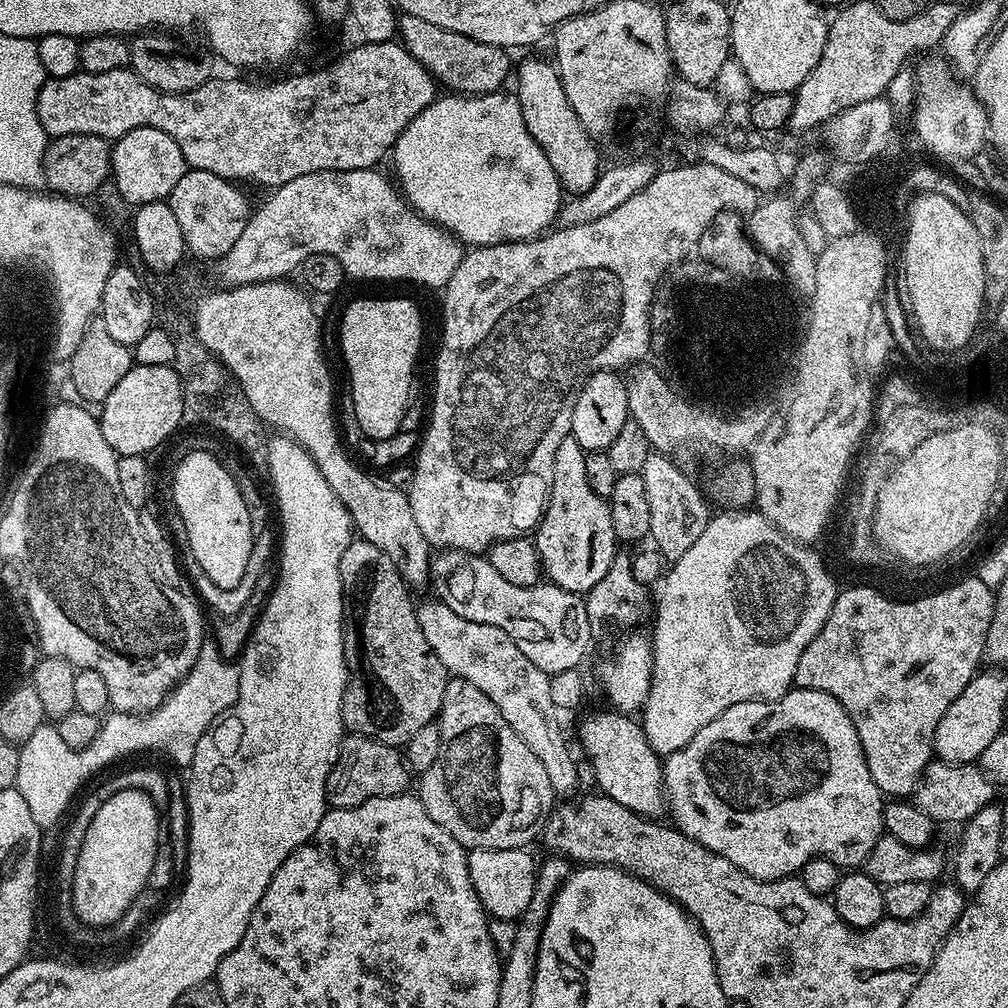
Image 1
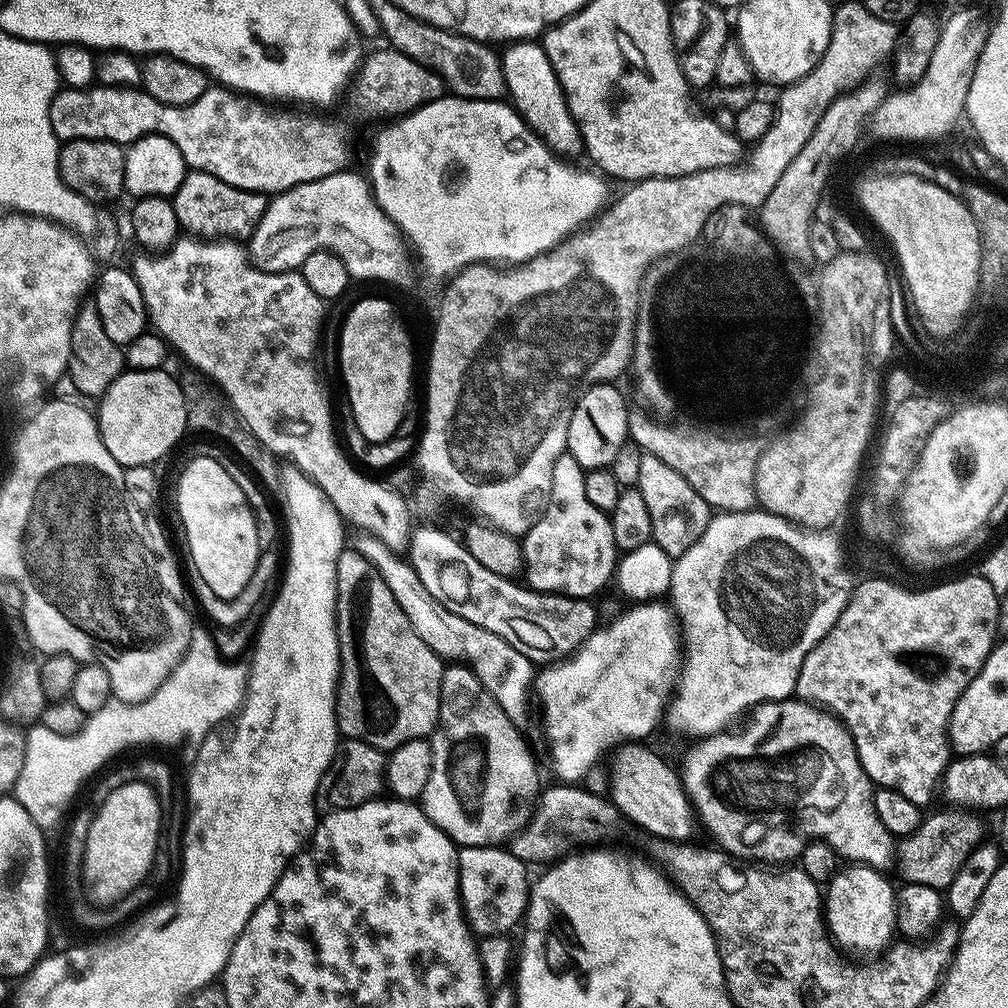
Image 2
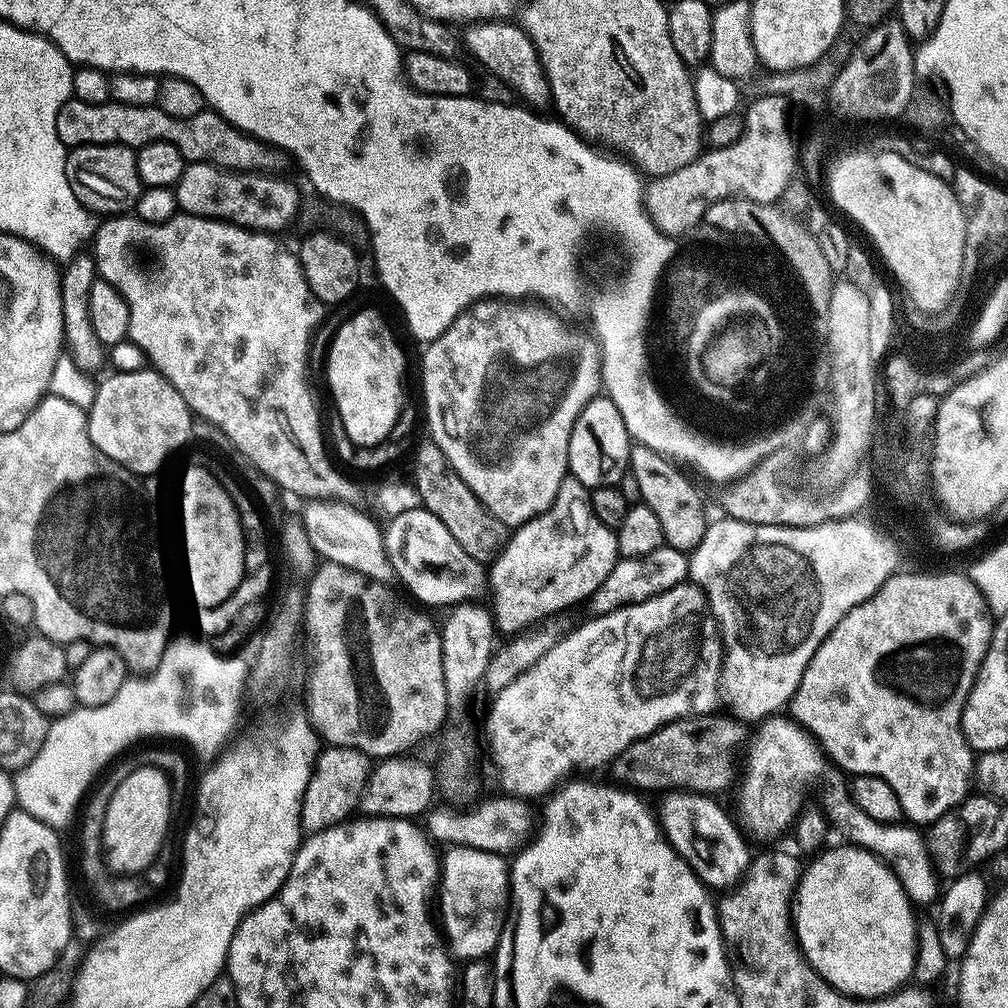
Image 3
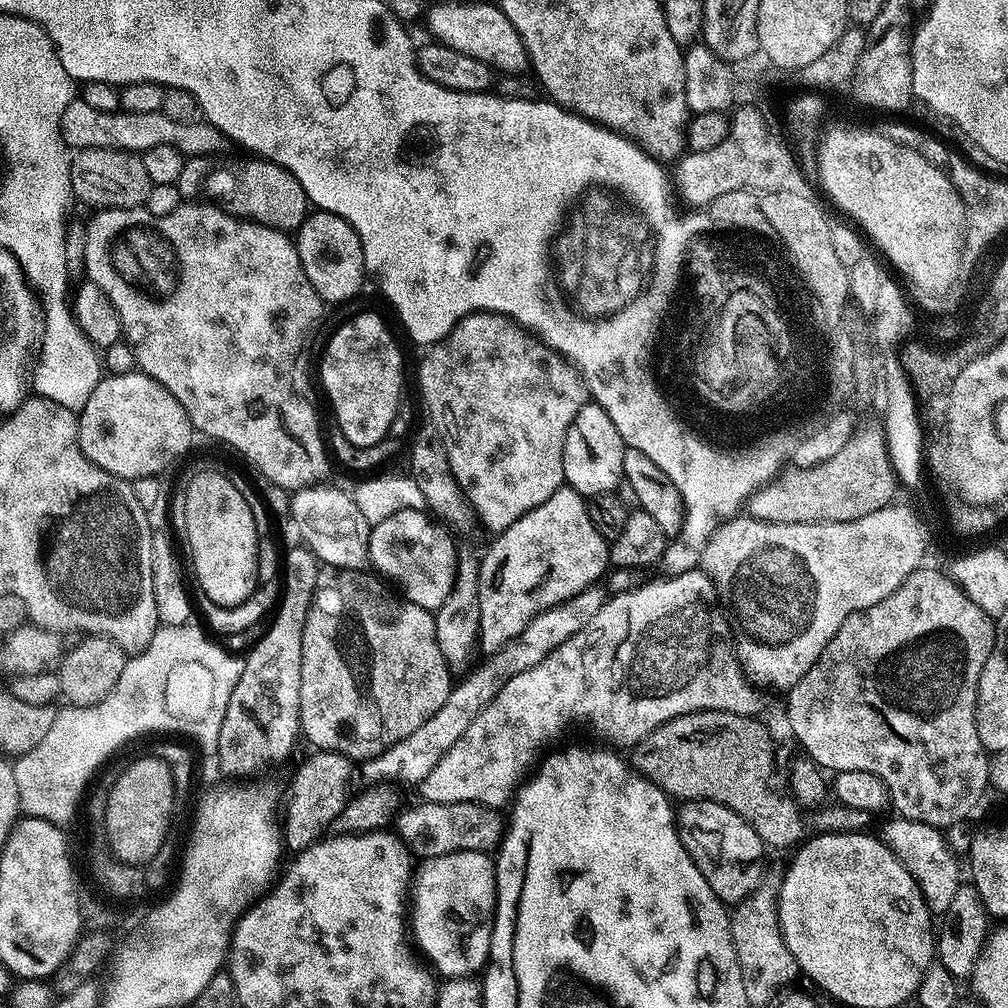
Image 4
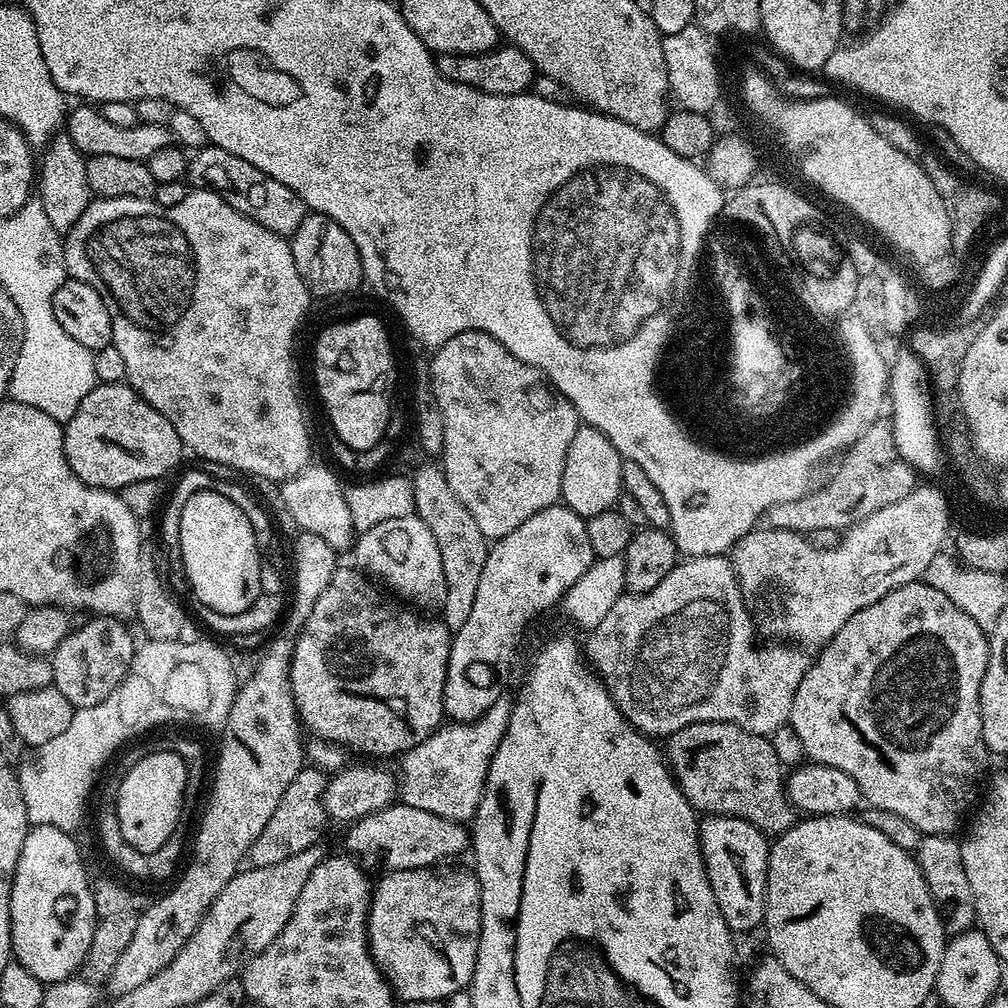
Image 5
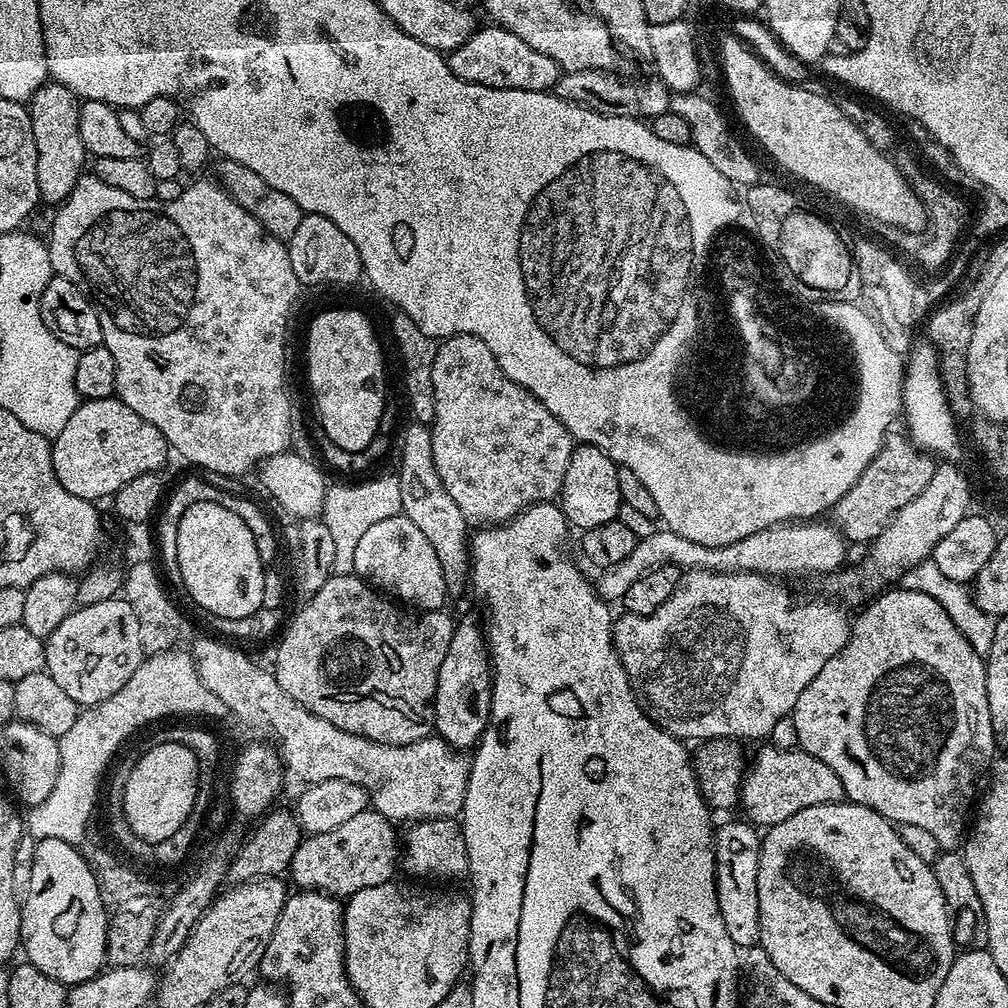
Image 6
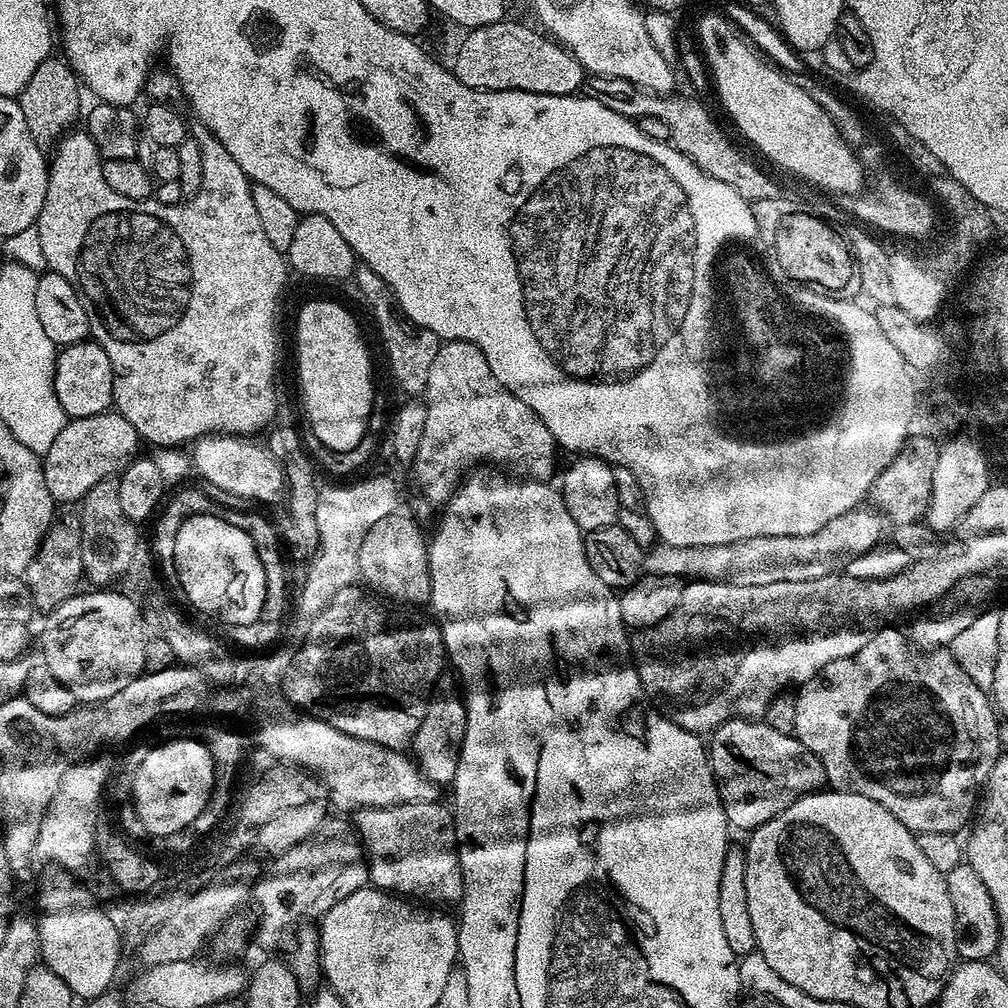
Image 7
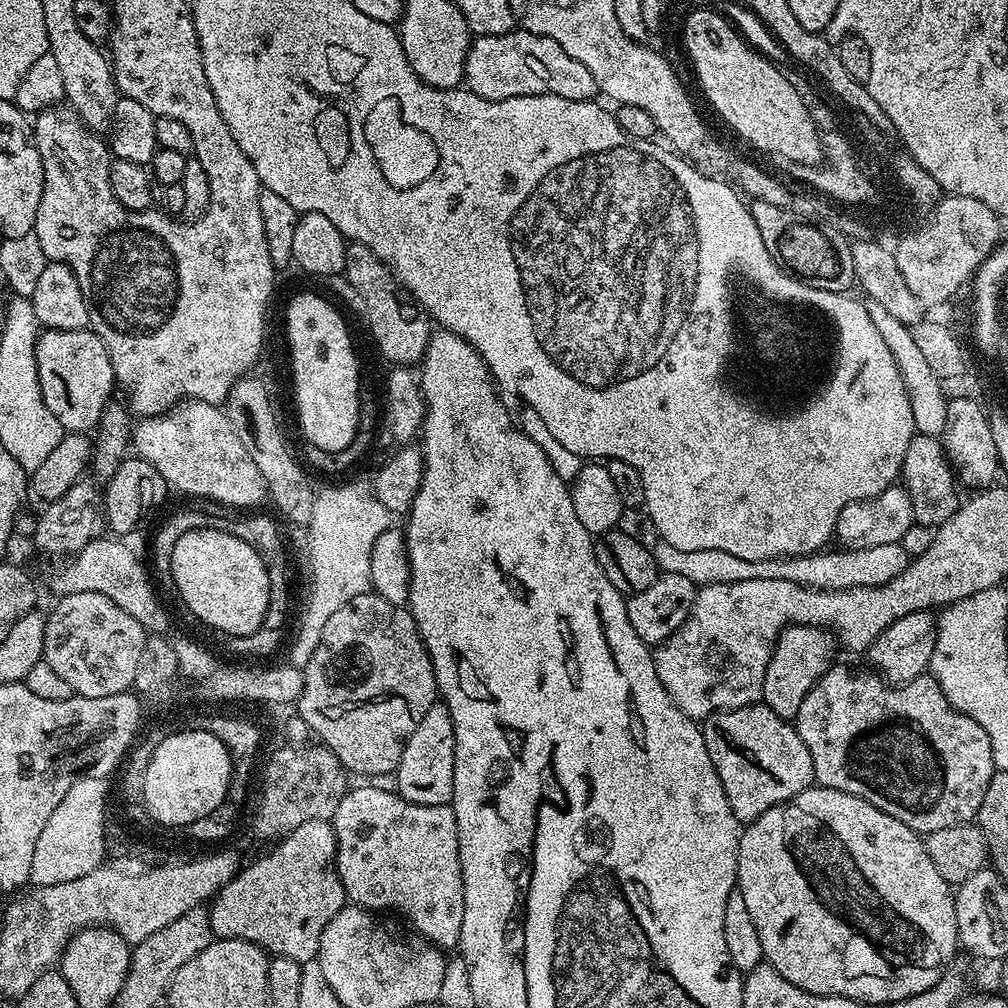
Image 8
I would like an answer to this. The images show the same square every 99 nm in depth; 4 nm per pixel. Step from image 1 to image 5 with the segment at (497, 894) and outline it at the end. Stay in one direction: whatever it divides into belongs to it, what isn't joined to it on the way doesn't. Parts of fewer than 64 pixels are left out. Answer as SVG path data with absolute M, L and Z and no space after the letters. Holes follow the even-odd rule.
M430 867L385 871L380 882L375 883L372 905L368 907L368 950L401 1001L444 1002L455 992L465 991L472 982L482 922L480 884L471 871L459 872L456 868L436 871L440 870Z

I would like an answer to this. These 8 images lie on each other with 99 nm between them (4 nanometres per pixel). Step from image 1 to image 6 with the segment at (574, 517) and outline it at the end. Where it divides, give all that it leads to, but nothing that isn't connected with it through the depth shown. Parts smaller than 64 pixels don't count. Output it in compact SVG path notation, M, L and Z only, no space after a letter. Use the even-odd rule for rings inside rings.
M464 620L452 630L450 650L438 666L438 686L433 699L435 735L457 750L475 749L480 735L488 726L492 697L492 669L486 643L486 632L476 620Z

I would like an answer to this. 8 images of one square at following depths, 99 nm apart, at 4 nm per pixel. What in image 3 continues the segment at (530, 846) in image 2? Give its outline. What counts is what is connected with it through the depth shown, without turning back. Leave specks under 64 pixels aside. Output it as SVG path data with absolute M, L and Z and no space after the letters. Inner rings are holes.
M507 794L499 795L493 800L484 801L470 812L454 812L448 808L433 807L426 816L426 831L429 837L440 846L486 850L496 852L505 858L511 857L533 839L538 816L537 813L536 816L532 813L532 808L528 805L531 803L527 799Z

